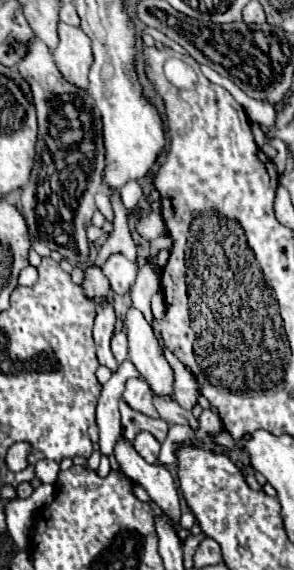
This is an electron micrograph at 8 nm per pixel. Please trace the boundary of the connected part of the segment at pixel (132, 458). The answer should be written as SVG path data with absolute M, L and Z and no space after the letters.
M118 440L116 448L114 448L114 456L122 466L122 472L132 480L138 482L148 496L174 520L176 524L176 532L180 536L180 540L188 538L188 530L178 528L178 518L180 518L180 500L178 500L178 490L174 484L172 474L162 466L162 464L148 464L142 456L138 456L138 452L126 444L126 440Z

